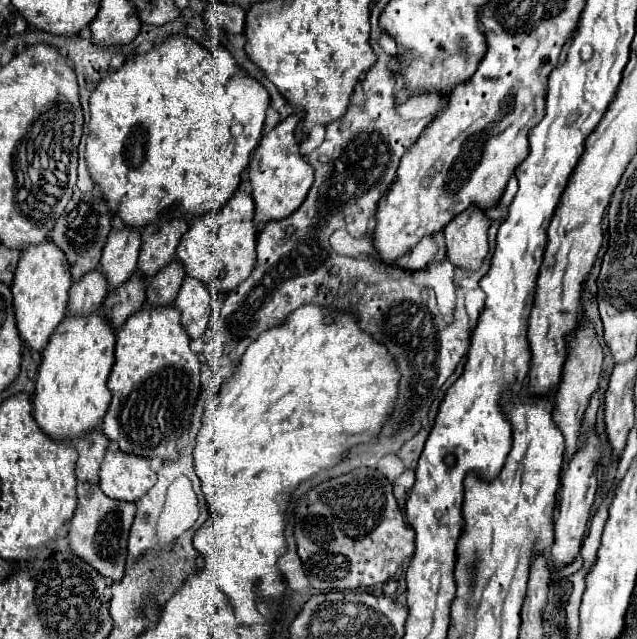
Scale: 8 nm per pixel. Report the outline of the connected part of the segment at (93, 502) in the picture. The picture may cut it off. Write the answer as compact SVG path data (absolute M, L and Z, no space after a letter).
M77 485L77 509L71 519L69 529L69 547L73 555L89 563L101 577L111 583L123 579L125 573L125 559L127 559L127 537L129 527L135 517L135 503L117 503L111 501L97 485Z

